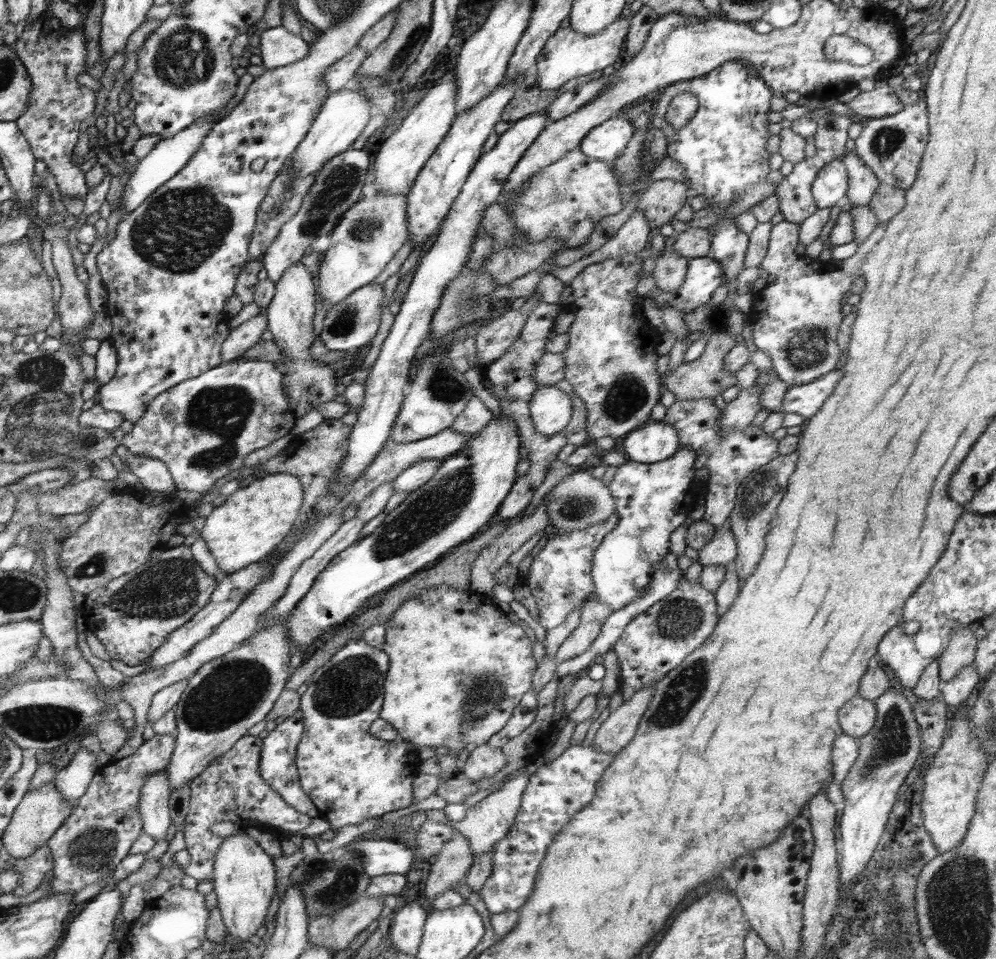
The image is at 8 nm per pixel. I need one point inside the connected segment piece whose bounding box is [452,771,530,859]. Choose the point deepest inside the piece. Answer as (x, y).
(486, 822)

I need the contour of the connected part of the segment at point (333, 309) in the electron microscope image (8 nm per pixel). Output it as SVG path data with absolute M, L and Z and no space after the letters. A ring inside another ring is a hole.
M370 283L366 287L355 290L344 301L330 306L319 336L326 348L328 350L345 350L350 353L355 352L364 344L370 344L374 336L376 336L376 332L378 332L378 326L380 326L383 298L383 284Z

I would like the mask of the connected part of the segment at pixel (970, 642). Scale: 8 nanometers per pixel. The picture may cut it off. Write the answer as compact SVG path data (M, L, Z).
M963 626L951 636L947 649L938 657L939 678L949 682L962 668L973 664L978 640L969 626Z

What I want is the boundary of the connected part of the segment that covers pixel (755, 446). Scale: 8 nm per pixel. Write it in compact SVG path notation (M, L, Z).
M722 396L698 400L676 399L676 402L667 408L666 417L662 421L676 428L681 447L693 450L697 456L702 452L710 454L704 467L708 470L708 482L704 484L708 489L708 504L702 519L715 527L724 526L732 516L737 490L742 481L779 456L779 441L764 433L762 427L750 425L744 430L728 433L722 431L721 422L727 406Z

